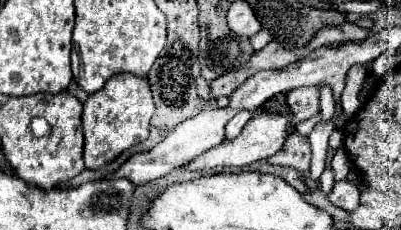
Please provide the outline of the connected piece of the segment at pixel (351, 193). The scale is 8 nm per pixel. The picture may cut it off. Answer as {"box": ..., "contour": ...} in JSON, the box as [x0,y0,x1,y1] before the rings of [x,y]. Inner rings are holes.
{"box":[328,181,360,211],"contour":[[[336,181],[336,185],[334,185],[334,189],[330,191],[330,195],[328,195],[328,199],[336,205],[336,207],[340,207],[340,209],[344,209],[344,211],[354,211],[358,205],[360,205],[360,189],[354,185],[354,183],[350,183],[350,181]]]}

